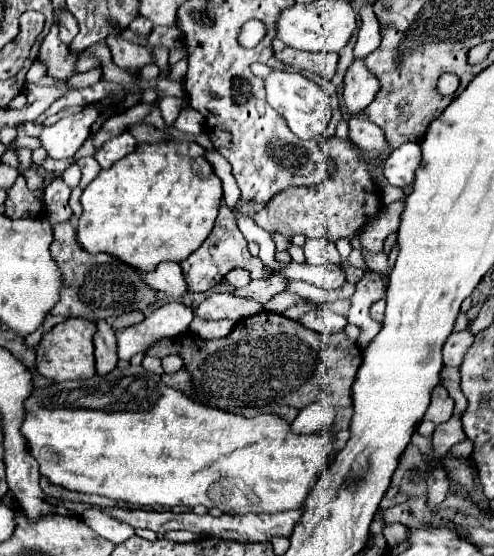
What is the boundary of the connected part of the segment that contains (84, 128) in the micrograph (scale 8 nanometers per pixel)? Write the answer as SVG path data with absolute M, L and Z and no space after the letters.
M98 102L86 104L80 112L62 118L52 126L44 126L40 134L40 142L46 148L48 156L58 158L72 158L84 140L90 136L90 126L96 122L100 114Z

